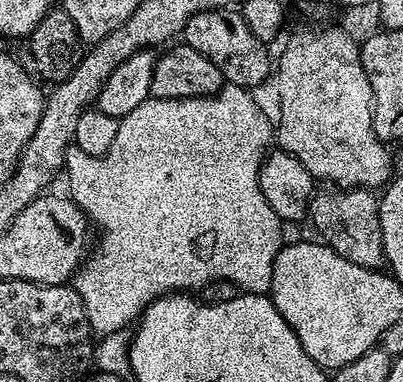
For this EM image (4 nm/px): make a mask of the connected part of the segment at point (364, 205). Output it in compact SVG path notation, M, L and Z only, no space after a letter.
M326 187L310 198L309 220L314 220L317 235L344 259L360 267L381 270L386 265L384 235L380 231L378 197L369 189L340 189Z

